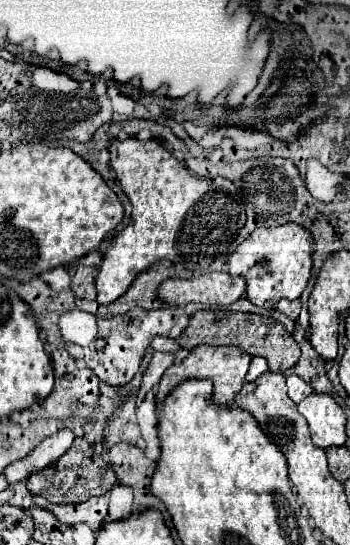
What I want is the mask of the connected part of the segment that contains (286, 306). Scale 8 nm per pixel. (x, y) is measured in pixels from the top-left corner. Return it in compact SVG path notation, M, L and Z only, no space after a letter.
M279 300L277 304L277 310L287 314L291 320L297 320L299 318L299 310L301 310L301 300Z

